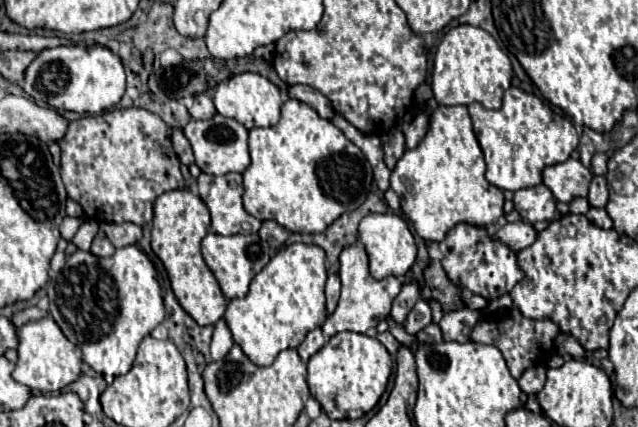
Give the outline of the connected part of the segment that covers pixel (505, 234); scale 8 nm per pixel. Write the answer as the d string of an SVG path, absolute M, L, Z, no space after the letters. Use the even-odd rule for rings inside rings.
M523 220L513 222L513 224L505 224L501 230L495 232L495 236L501 242L509 244L509 248L513 248L515 252L531 246L537 240L537 234L539 232L529 222L523 222Z

